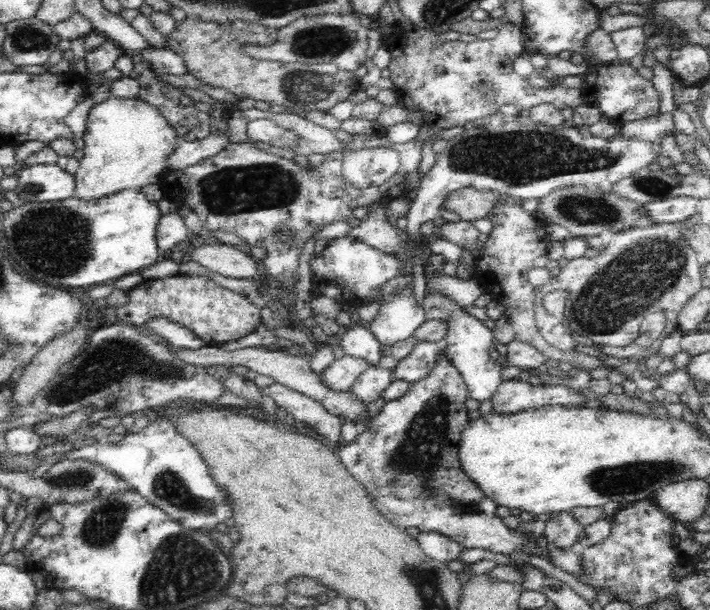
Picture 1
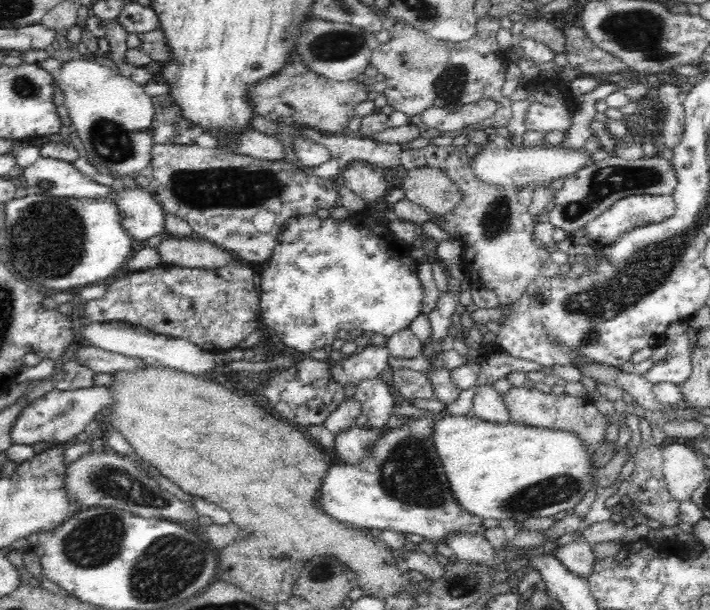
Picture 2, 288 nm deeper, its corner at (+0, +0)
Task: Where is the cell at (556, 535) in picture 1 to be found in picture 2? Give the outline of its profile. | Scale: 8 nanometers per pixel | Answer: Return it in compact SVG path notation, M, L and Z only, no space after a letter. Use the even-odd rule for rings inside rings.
M576 540L572 544L566 544L558 550L556 558L572 572L572 574L578 574L580 578L586 578L590 576L592 572L592 566L598 558L594 558L594 552L592 552L592 546L586 544L584 540Z

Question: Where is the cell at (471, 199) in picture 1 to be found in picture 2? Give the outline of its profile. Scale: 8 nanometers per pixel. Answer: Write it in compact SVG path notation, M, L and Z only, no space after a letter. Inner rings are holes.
M440 168L410 170L402 180L402 190L408 202L422 206L436 218L456 210L464 198L460 186Z

